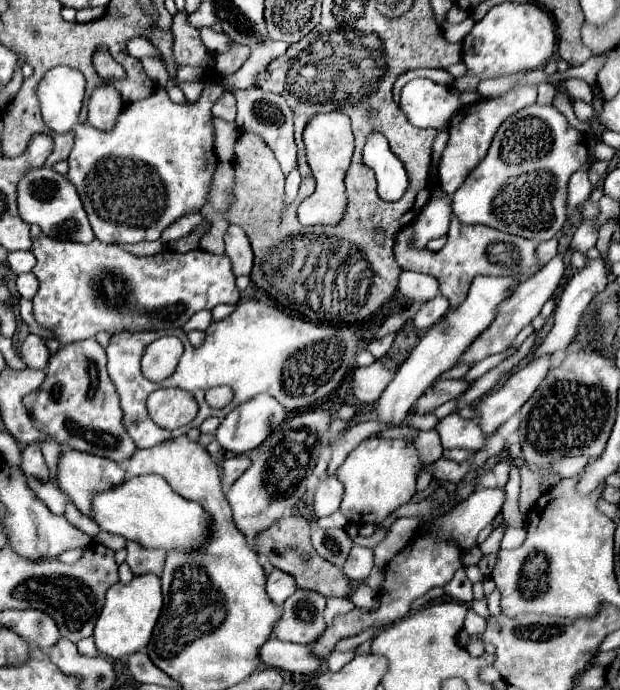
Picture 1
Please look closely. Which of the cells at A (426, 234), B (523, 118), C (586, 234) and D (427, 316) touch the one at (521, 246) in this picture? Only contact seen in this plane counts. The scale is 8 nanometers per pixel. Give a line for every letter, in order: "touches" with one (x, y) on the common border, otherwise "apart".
A: touches (413, 240)
B: touches (495, 228)
C: apart
D: touches (446, 299)

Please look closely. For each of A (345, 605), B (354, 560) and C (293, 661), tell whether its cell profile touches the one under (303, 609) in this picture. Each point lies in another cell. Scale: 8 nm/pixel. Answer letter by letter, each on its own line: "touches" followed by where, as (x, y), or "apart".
A: touches (323, 613)
B: apart
C: touches (289, 642)

